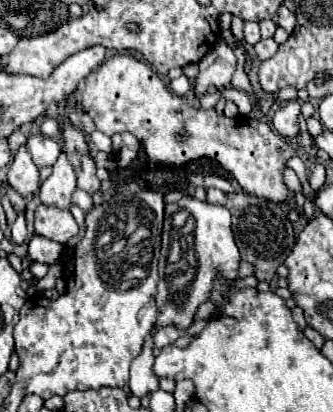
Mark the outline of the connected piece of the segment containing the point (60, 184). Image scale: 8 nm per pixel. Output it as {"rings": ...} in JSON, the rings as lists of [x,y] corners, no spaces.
{"rings":[[[60,154],[56,164],[52,166],[52,174],[40,184],[38,200],[46,206],[56,206],[60,210],[68,210],[72,206],[72,192],[76,190],[76,176],[68,158]]]}

